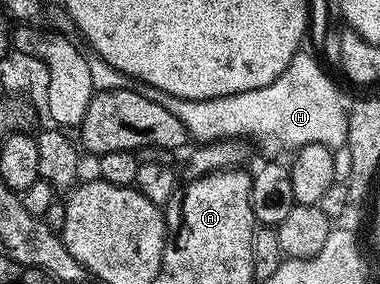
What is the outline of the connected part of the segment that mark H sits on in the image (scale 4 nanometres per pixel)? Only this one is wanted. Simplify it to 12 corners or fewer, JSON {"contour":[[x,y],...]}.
{"contour":[[297,51],[270,85],[183,99],[134,89],[201,144],[324,145],[337,80]]}

